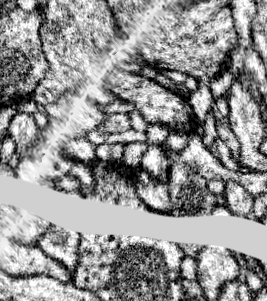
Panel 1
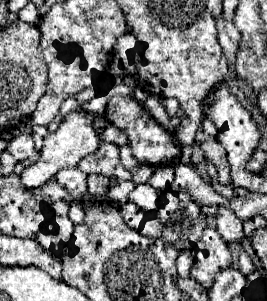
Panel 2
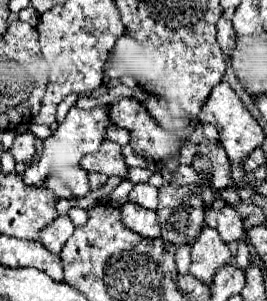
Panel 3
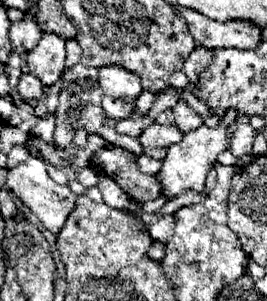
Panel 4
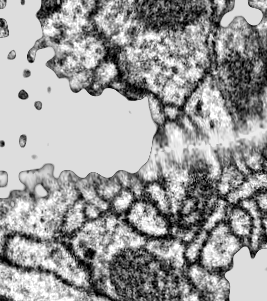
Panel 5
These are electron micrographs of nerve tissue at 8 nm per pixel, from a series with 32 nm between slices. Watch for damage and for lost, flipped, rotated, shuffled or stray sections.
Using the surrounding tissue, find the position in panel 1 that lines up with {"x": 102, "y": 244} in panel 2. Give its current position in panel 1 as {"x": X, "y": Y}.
{"x": 110, "y": 246}

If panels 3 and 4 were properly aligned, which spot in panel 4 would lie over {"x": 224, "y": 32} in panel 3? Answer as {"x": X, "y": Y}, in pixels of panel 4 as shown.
{"x": 58, "y": 279}

